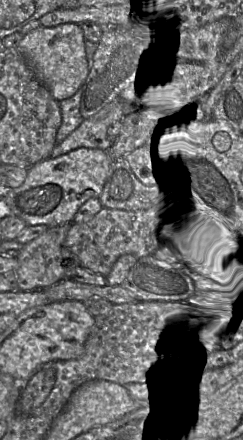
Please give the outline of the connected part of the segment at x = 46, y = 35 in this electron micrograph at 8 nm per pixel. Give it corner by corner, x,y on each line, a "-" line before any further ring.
66,23
55,27
39,27
24,35
17,50
25,58
38,80
59,102
72,97
85,83
90,68
86,56
85,37
81,25

